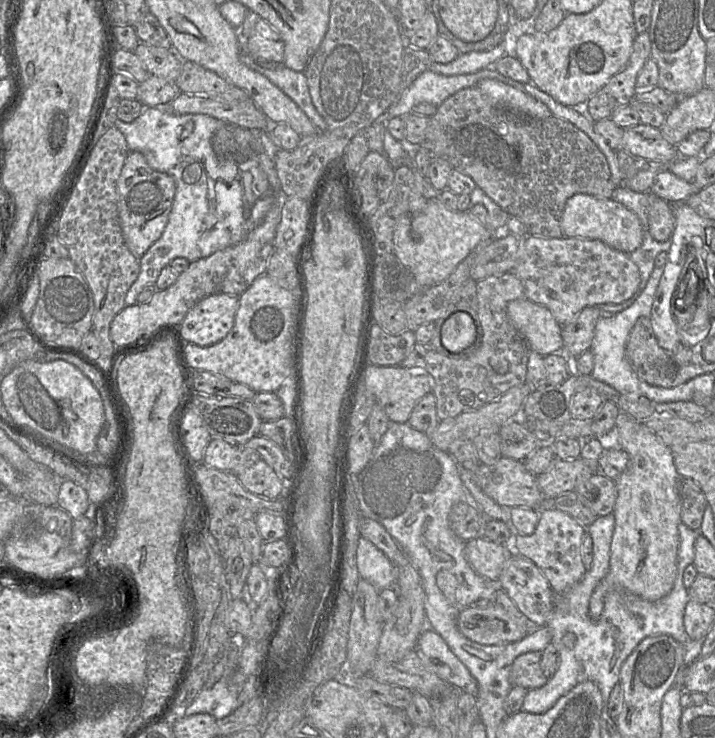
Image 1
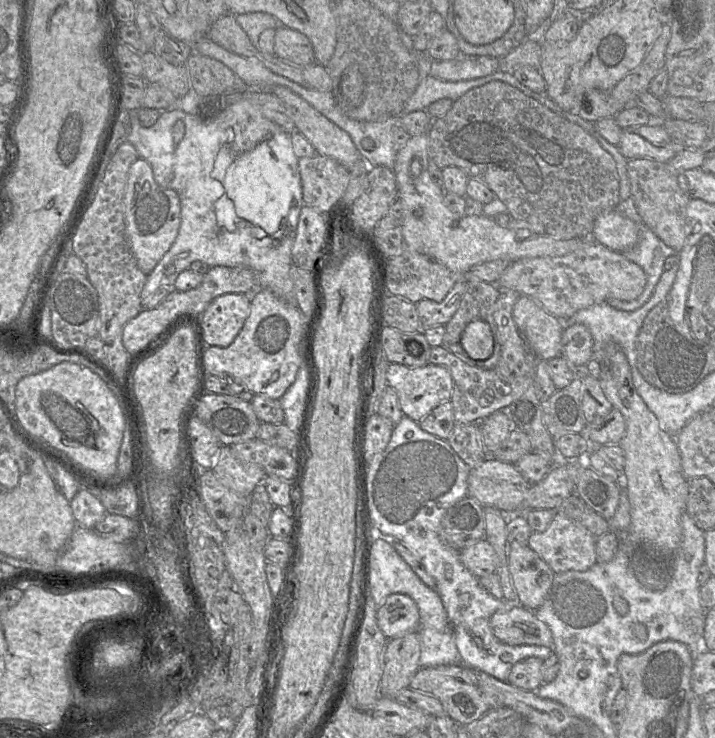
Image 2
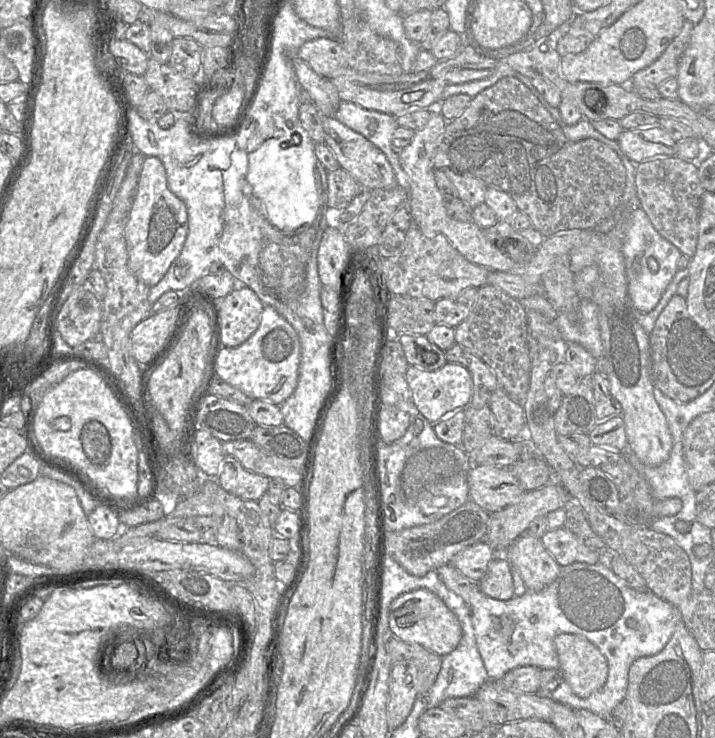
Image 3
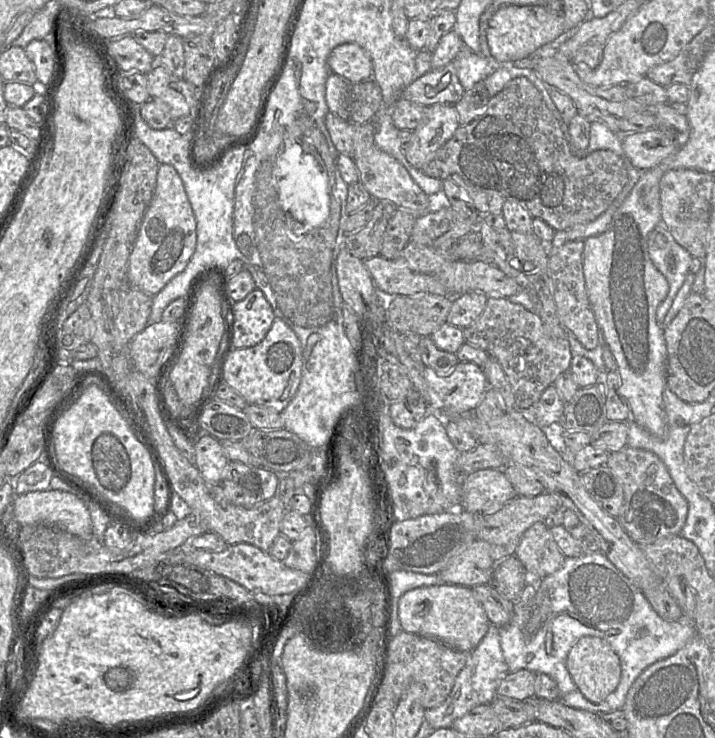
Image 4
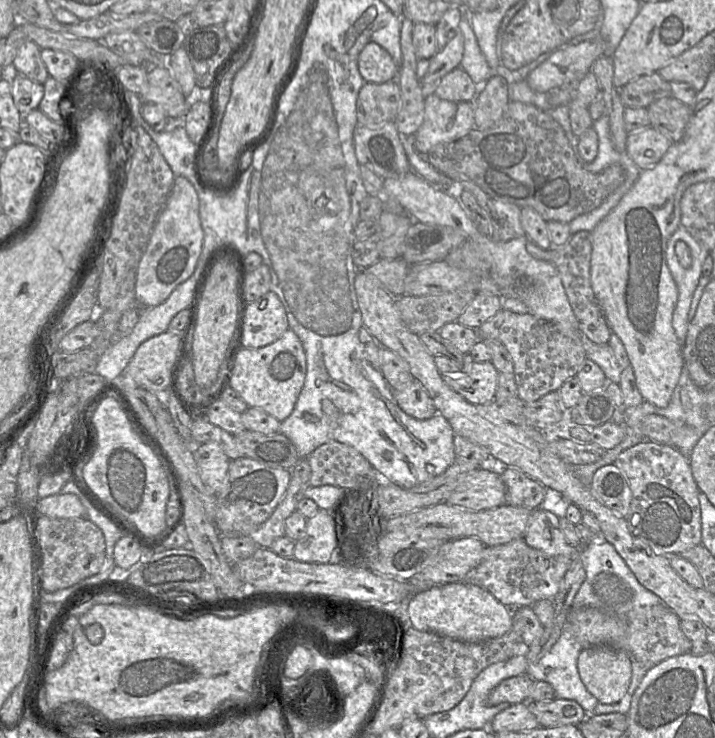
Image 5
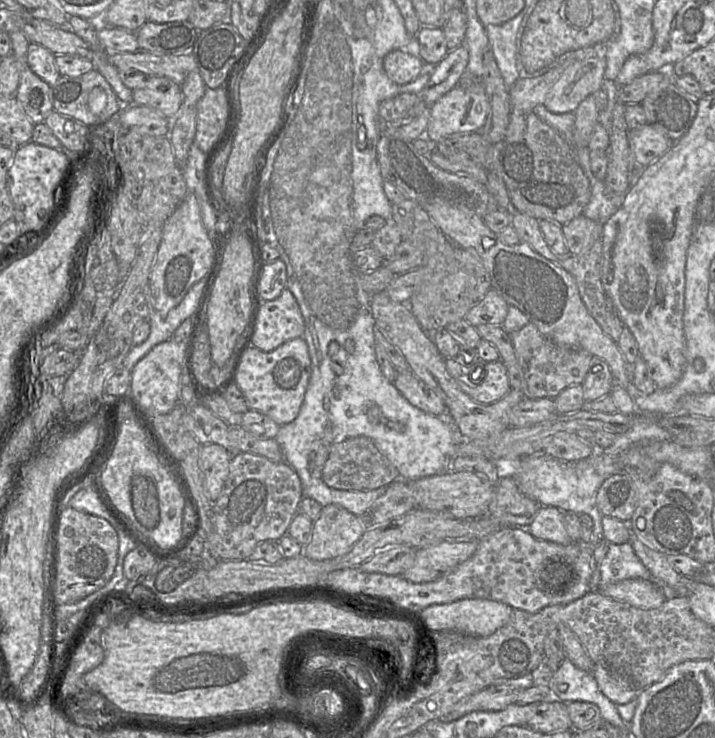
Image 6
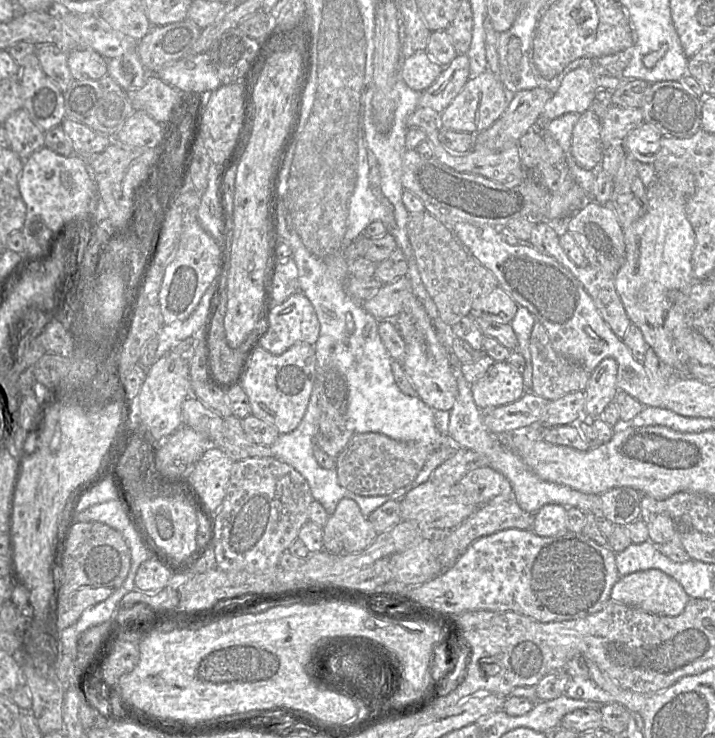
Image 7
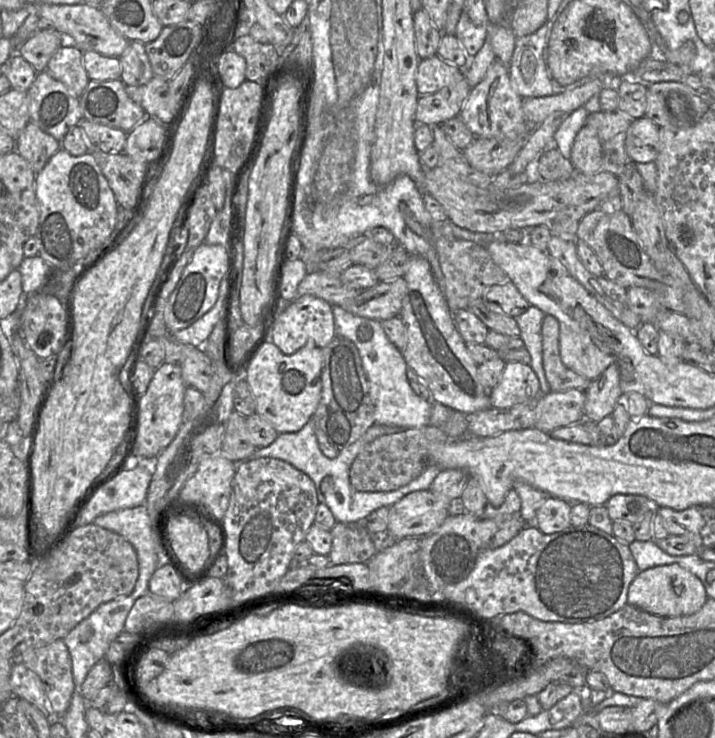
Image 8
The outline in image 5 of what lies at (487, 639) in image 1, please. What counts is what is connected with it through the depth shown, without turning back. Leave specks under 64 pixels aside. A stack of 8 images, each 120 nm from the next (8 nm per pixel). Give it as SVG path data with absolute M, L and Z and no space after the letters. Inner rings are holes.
M594 646L581 650L577 669L587 690L601 704L614 704L627 693L631 681L629 655L611 646Z

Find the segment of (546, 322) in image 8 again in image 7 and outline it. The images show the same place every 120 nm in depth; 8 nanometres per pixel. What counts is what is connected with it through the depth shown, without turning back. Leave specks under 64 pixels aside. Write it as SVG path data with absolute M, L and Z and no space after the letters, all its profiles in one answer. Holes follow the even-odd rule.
M539 322L533 325L529 349L532 362L532 388L530 390L532 393L553 401L568 393L586 389L591 373L583 366L559 355L552 347L546 329Z

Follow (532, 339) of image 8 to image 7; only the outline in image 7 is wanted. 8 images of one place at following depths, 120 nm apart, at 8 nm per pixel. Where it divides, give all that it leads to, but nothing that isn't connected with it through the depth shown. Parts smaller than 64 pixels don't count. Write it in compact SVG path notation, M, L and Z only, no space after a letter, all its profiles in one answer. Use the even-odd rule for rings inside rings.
M518 306L515 317L510 322L518 340L518 347L516 351L523 355L526 362L525 369L522 374L526 391L530 391L532 388L532 362L529 340L535 322L536 320L534 316L522 306Z

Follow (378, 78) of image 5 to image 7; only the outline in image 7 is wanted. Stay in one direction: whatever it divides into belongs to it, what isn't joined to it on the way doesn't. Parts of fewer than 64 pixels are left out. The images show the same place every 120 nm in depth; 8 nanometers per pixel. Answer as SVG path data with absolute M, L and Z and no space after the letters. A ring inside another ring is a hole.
M415 51L402 58L399 77L404 83L418 91L427 90L439 77L444 66L436 61L427 51Z

